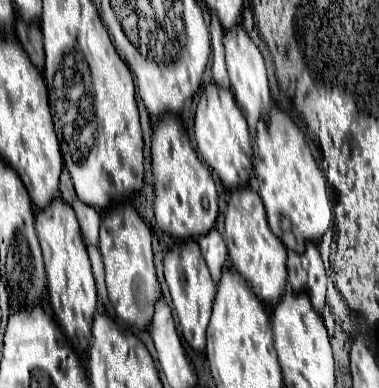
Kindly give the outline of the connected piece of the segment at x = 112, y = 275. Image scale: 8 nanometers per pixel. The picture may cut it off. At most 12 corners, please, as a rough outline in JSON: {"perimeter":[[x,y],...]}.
{"perimeter":[[131,205],[105,213],[99,249],[117,317],[149,329],[161,289],[151,231]]}

